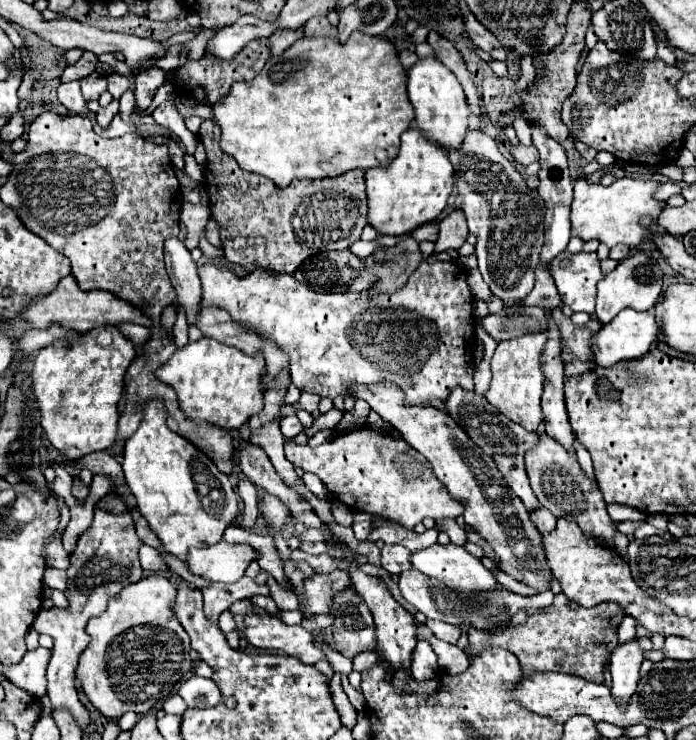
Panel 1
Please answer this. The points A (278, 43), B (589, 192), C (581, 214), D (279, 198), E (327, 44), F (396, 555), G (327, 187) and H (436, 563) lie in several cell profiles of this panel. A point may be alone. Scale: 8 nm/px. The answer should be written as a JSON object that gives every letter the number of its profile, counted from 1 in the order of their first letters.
{"A":1,"B":2,"C":2,"D":3,"E":4,"F":5,"G":3,"H":6}

